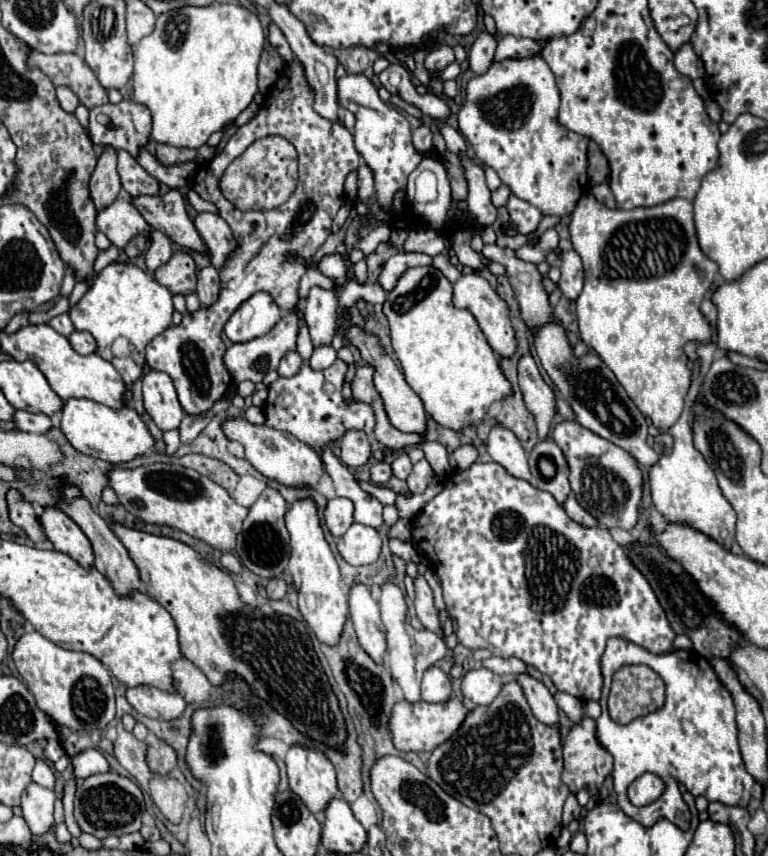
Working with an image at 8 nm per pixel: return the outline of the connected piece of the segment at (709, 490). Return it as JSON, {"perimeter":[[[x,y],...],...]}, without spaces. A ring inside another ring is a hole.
{"perimeter":[[[698,377],[691,383],[685,399],[685,405],[679,421],[669,429],[669,433],[675,437],[675,445],[669,455],[661,455],[661,459],[651,467],[649,471],[649,485],[653,495],[655,509],[669,521],[669,523],[685,523],[693,527],[695,531],[711,537],[719,545],[723,545],[727,551],[731,549],[731,543],[735,539],[735,511],[731,503],[723,497],[719,491],[717,479],[713,469],[705,463],[703,455],[695,451],[693,439],[691,439],[691,406],[695,402],[702,377]]]}

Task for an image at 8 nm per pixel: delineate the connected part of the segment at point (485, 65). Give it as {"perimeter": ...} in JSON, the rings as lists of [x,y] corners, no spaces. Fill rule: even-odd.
{"perimeter":[[[487,31],[481,33],[475,39],[475,43],[473,43],[471,51],[469,51],[469,67],[471,67],[471,71],[475,75],[481,75],[491,67],[495,47],[497,47],[497,39],[493,35],[489,35]]]}

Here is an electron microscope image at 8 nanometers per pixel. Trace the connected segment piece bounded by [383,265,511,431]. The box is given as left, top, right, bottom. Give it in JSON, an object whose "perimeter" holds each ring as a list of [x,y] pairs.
{"perimeter":[[[411,267],[399,279],[397,285],[387,293],[383,303],[383,315],[389,321],[391,345],[401,363],[403,375],[409,387],[421,397],[425,411],[447,429],[461,429],[465,425],[479,425],[493,401],[511,395],[511,385],[507,383],[495,351],[487,343],[483,331],[479,329],[475,317],[467,309],[457,309],[451,303],[453,285],[435,267]]]}

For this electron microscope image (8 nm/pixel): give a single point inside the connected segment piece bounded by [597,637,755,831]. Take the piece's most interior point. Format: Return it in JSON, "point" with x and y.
{"point":[692,739]}

